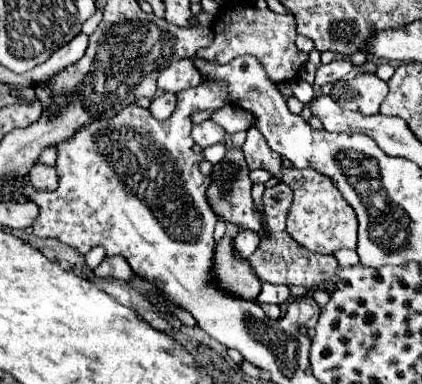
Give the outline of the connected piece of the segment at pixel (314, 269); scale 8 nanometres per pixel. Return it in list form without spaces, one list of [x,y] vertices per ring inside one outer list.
[[[281,182],[272,188],[266,188],[262,196],[264,204],[264,222],[266,230],[262,234],[260,246],[250,254],[246,260],[252,268],[252,272],[258,276],[260,282],[270,284],[286,284],[286,286],[306,286],[306,288],[324,288],[334,274],[338,272],[338,260],[334,256],[310,252],[308,248],[302,248],[288,232],[286,232],[286,212],[290,212],[293,191]]]

